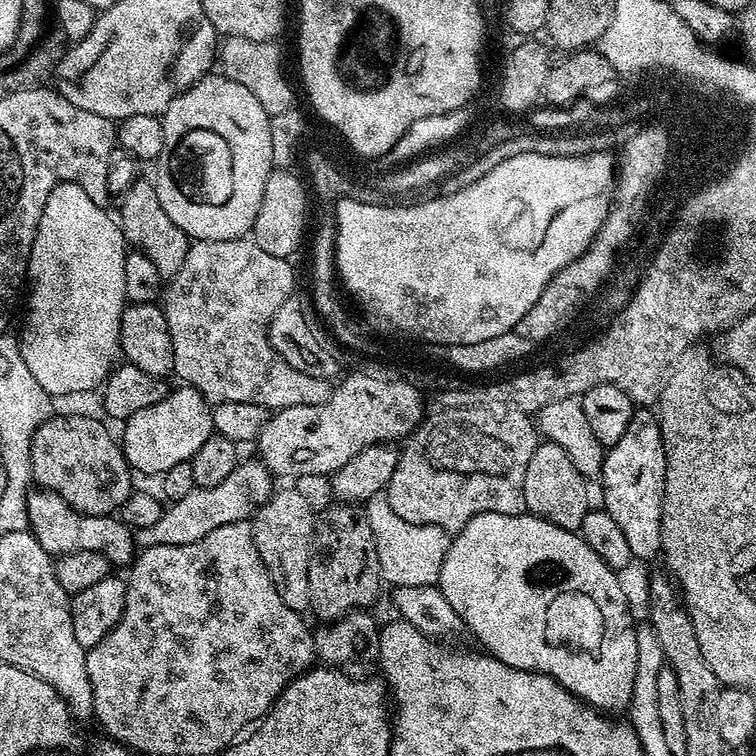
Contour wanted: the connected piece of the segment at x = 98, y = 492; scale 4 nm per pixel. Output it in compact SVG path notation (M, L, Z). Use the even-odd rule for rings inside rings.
M53 414L38 426L30 446L33 481L43 491L57 492L74 510L91 516L115 513L134 491L134 473L128 467L121 441L117 437L115 440L103 424L105 421L100 420Z

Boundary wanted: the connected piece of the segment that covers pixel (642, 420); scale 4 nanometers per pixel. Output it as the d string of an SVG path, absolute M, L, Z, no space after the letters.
M652 410L633 411L626 434L618 438L605 451L602 481L604 480L603 511L618 522L622 535L630 546L630 554L637 561L652 560L661 555L662 502L664 501L664 479L666 478L666 454L660 433L657 413Z

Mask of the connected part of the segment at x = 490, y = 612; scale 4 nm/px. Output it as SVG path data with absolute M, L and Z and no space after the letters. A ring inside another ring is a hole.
M478 514L462 526L460 532L451 537L446 558L442 562L442 574L438 587L442 594L446 594L446 602L454 606L458 618L462 618L465 629L476 635L476 640L481 644L489 656L493 656L498 662L506 662L506 666L514 666L518 670L530 670L541 672L547 676L553 676L556 681L568 692L572 692L585 704L591 704L597 710L608 710L613 708L620 712L629 707L632 702L632 691L634 690L634 669L638 666L638 642L636 641L637 625L632 624L632 612L628 609L628 596L620 585L617 569L606 566L590 546L586 546L583 536L579 531L571 532L562 526L554 526L554 522L546 522L542 518L525 514L523 516L511 516L510 514Z

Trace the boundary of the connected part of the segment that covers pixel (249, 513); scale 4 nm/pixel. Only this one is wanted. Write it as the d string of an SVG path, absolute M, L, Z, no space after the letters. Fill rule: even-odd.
M241 459L236 465L236 469L226 477L218 486L210 486L209 488L195 488L190 494L186 494L186 498L178 498L171 501L165 507L162 518L158 518L158 522L154 522L154 526L146 526L145 528L135 529L134 535L136 543L141 549L153 548L156 544L162 546L186 546L190 542L198 542L198 538L206 538L206 534L210 534L210 530L218 530L218 526L230 526L230 522L242 522L256 515L256 509L265 504L274 491L274 477L265 464L261 464L259 459L252 460Z

